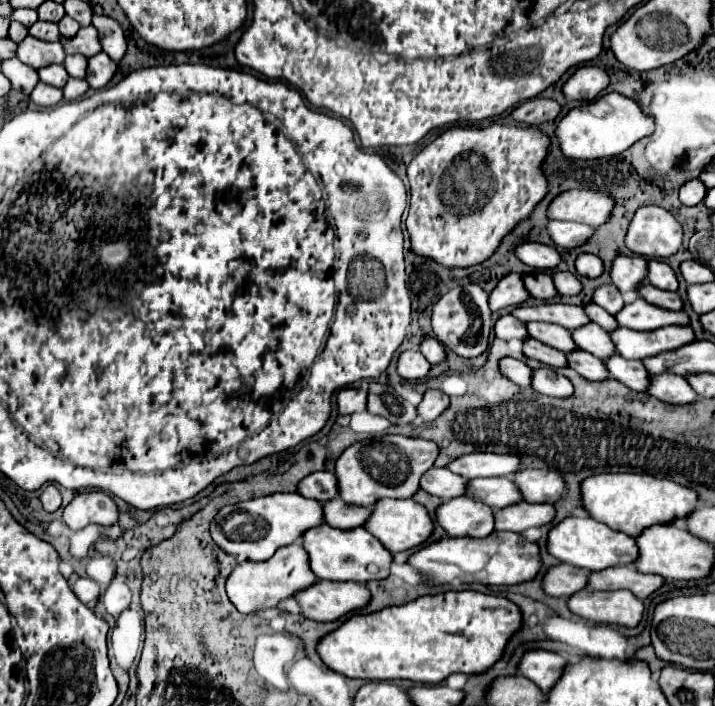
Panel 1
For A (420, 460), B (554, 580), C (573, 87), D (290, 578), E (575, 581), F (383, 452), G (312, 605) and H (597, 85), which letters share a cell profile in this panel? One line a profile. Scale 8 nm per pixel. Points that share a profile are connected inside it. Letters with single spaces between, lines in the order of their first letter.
A F
B E
C H
D
G

